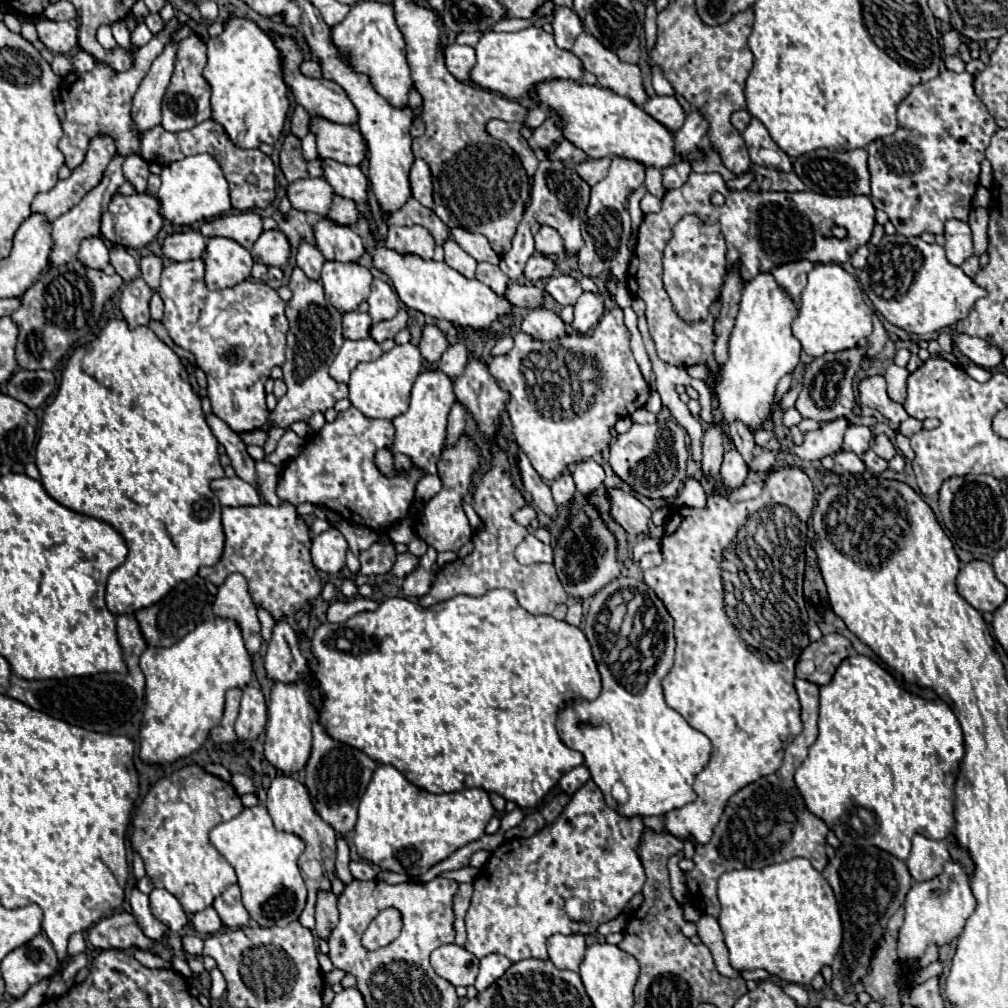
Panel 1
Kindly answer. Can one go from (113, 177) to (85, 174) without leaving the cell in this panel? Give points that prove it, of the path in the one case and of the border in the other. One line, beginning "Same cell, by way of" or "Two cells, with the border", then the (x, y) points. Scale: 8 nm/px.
Two cells, with the border (86, 194), (88, 191), (91, 191), (91, 188), (95, 187), (95, 184), (99, 183), (99, 180), (102, 180), (103, 172), (112, 158)

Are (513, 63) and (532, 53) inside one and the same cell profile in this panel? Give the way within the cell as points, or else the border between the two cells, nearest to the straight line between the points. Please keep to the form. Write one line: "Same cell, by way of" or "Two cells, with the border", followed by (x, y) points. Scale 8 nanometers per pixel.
Same cell, by way of (513, 58)

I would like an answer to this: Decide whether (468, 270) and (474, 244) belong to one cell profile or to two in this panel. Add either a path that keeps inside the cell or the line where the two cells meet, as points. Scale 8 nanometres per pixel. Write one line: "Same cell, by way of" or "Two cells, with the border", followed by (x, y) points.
Two cells, with the border (450, 237), (478, 262)

